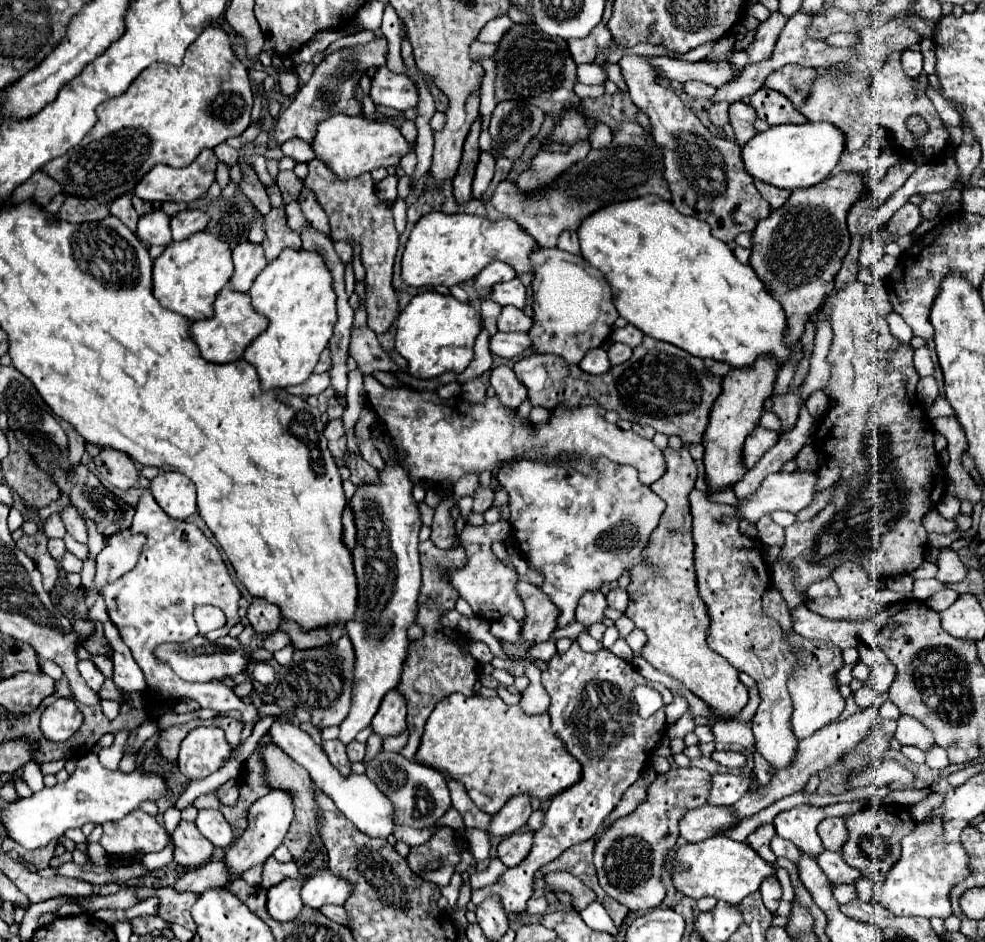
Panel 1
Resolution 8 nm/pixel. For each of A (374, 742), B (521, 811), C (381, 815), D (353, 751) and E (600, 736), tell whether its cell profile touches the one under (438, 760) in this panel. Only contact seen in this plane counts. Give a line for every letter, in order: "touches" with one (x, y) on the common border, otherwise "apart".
A: apart
B: touches (510, 798)
C: apart
D: apart
E: touches (569, 752)

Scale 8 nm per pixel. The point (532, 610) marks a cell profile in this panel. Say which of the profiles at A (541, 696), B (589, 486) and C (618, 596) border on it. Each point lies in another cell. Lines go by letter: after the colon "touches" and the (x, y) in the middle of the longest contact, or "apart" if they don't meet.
A: apart
B: touches (553, 602)
C: apart

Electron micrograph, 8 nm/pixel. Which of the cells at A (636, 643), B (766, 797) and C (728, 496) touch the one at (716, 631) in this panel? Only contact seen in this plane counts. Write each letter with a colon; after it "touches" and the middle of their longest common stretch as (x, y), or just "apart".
A: apart
B: touches (792, 758)
C: touches (718, 503)

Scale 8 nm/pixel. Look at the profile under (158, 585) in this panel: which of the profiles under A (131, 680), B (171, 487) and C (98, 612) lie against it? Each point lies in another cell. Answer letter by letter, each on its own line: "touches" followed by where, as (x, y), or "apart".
A: touches (131, 653)
B: touches (162, 508)
C: touches (106, 606)

